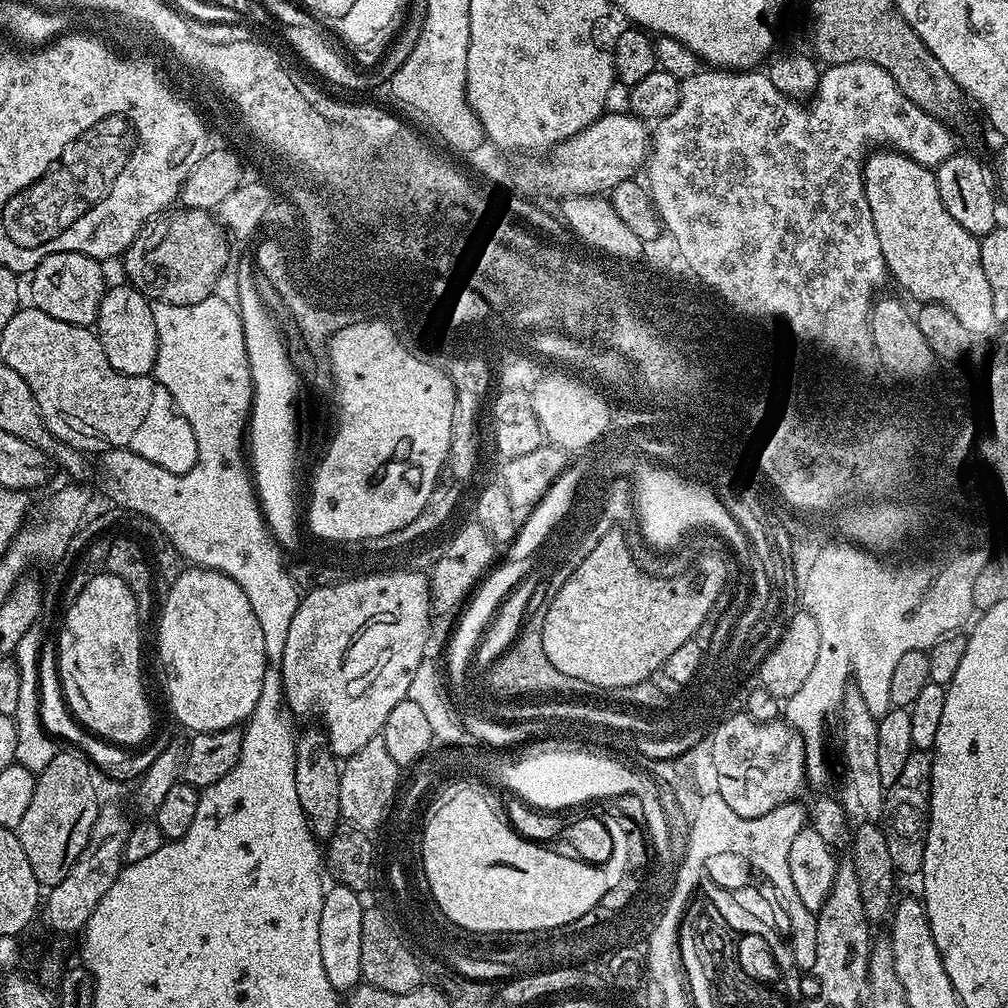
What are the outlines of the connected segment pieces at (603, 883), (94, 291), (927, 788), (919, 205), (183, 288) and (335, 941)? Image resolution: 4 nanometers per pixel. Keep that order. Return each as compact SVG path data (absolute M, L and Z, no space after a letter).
M483 791L455 797L449 805L435 809L423 825L421 850L428 852L427 878L440 907L450 917L458 918L460 924L478 926L488 932L542 931L582 918L608 890L610 877L604 873L605 869L572 854L563 856L552 846L524 839L496 813L495 806L487 799Z
M55 252L30 273L32 279L31 303L38 310L50 314L50 318L62 318L62 322L77 324L83 328L95 325L96 315L106 291L101 261L77 252Z
M913 750L906 758L902 774L887 785L884 793L882 827L890 846L890 862L894 862L901 877L912 876L924 866L924 851L928 837L928 811L932 797L932 758L927 751Z
M876 150L864 162L864 189L866 202L870 202L870 214L874 218L874 230L878 230L878 246L882 246L884 266L891 279L893 276L916 302L946 306L946 310L950 310L950 314L954 314L954 318L958 318L970 334L990 331L997 321L990 286L982 270L980 241L962 230L962 226L950 218L950 210L942 206L935 171L929 165L906 158L901 152Z
M173 206L150 220L125 250L122 263L124 272L128 275L125 276L127 283L152 302L161 300L174 306L190 306L194 302L202 302L217 291L219 272L228 264L228 240L230 241L229 233L209 209Z
M333 883L325 891L322 919L318 921L318 946L322 946L322 966L326 969L326 978L330 978L330 986L340 994L352 992L362 980L362 914L364 908L365 904L361 902L358 894L344 884Z

